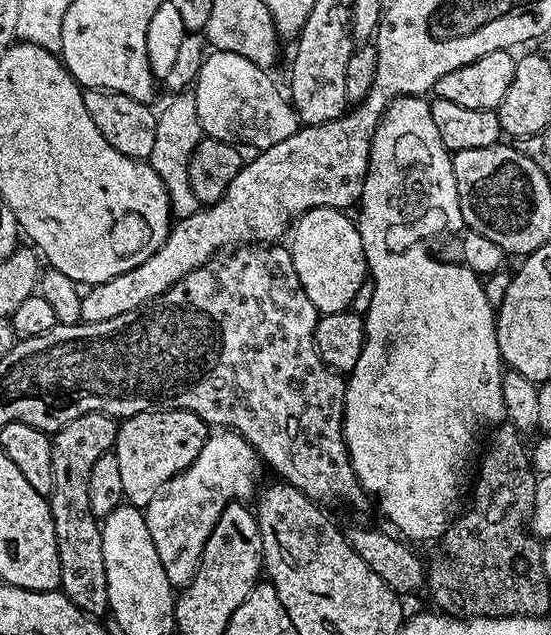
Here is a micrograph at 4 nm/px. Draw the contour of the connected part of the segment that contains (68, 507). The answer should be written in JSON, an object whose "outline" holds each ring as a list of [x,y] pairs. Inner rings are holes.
{"outline":[[[88,413],[80,416],[79,419],[67,423],[65,428],[52,434],[51,440],[53,442],[53,491],[49,494],[47,500],[49,502],[49,510],[53,516],[55,523],[55,543],[59,551],[59,571],[61,572],[61,583],[59,586],[60,592],[64,593],[66,597],[71,599],[71,603],[75,603],[75,607],[79,607],[82,613],[90,615],[101,615],[97,613],[105,613],[108,610],[108,593],[107,593],[107,574],[104,571],[104,555],[103,555],[103,539],[101,538],[102,526],[99,524],[98,518],[93,516],[91,507],[91,495],[87,495],[87,479],[91,475],[91,467],[95,467],[95,459],[99,459],[99,455],[110,452],[117,444],[117,431],[119,425],[112,417],[106,417],[104,413]]]}

